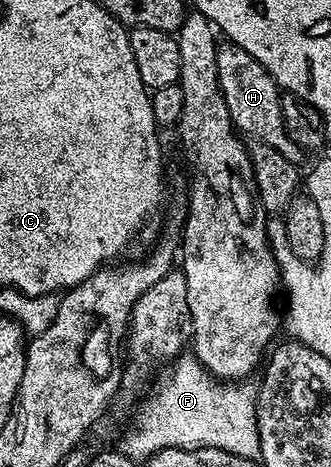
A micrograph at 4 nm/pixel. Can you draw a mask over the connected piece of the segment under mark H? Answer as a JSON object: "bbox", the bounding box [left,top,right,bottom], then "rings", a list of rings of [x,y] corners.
{"bbox":[216,42,304,165],"rings":[[[229,42],[219,43],[216,70],[218,71],[218,85],[235,129],[247,137],[272,146],[272,150],[280,150],[284,158],[301,165],[304,149],[292,140],[284,126],[282,92],[278,83],[268,74],[268,70],[264,70],[264,66],[260,66],[260,62],[256,62],[256,58],[248,54],[248,50],[240,50],[240,46]]]}

